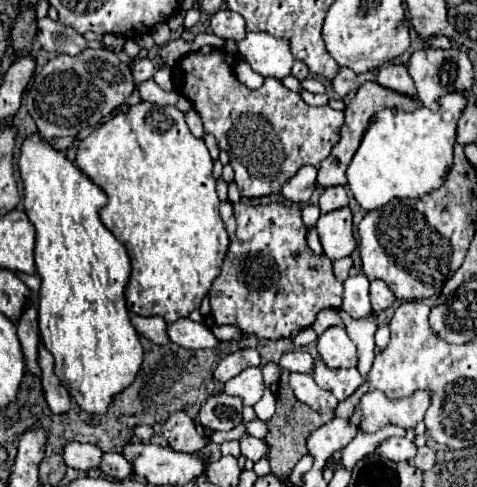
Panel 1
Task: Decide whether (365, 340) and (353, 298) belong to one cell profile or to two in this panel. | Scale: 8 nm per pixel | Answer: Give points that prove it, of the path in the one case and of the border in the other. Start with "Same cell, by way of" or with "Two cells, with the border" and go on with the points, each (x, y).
Two cells, with the border (341, 307), (343, 310), (346, 310), (353, 318), (358, 319), (368, 316), (373, 311)

